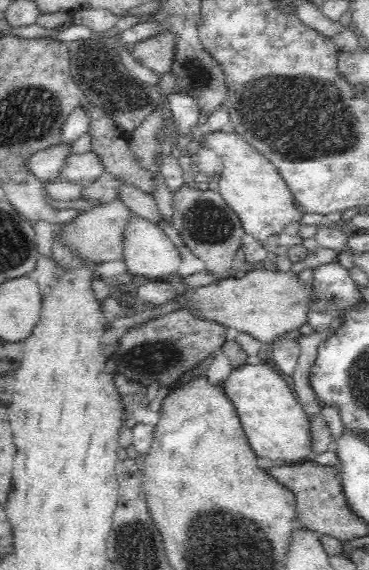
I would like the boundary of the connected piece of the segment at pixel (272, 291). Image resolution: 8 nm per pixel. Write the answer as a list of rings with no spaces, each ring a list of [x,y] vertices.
[[[252,269],[245,274],[233,274],[225,279],[217,279],[210,284],[187,287],[184,292],[169,301],[181,304],[181,308],[202,320],[213,320],[226,328],[236,328],[256,337],[260,342],[270,342],[278,334],[290,332],[305,322],[308,312],[311,284],[302,287],[296,274]]]

